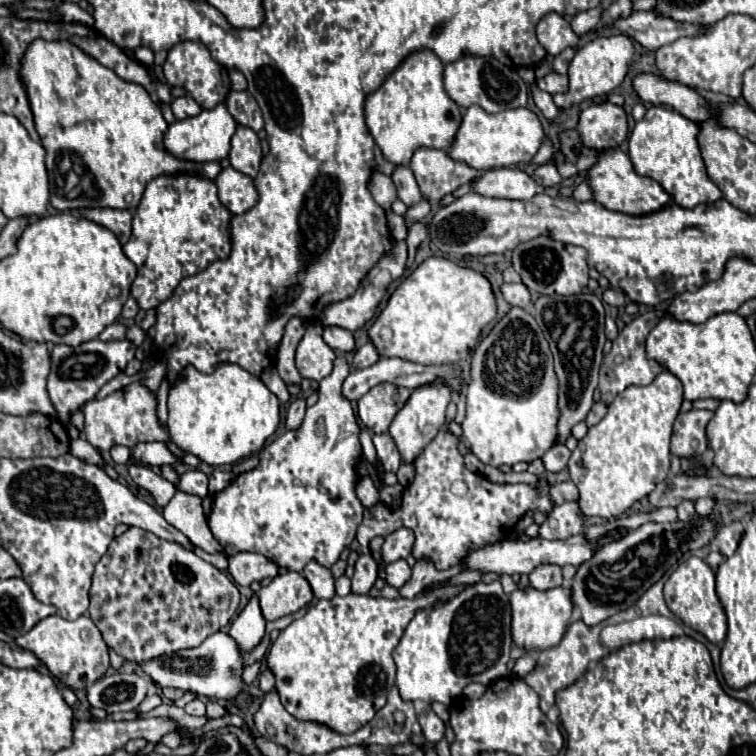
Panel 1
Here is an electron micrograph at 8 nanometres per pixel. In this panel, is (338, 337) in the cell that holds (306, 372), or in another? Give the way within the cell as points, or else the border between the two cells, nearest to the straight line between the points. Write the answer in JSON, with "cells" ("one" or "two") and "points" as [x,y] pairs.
{"cells":"two","points":[[324,327],[323,340],[338,355]]}

